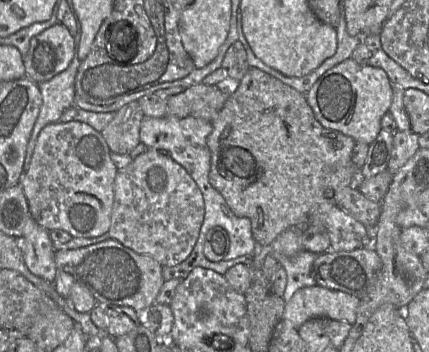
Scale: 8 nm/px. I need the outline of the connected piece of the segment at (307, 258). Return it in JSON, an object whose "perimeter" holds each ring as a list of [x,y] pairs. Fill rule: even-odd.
{"perimeter":[[[272,251],[272,256],[283,267],[286,272],[287,282],[283,293],[283,300],[287,303],[300,289],[315,286],[312,266],[319,254],[301,251],[295,256],[285,256],[280,252]]]}

